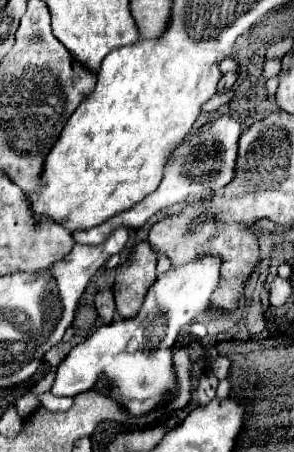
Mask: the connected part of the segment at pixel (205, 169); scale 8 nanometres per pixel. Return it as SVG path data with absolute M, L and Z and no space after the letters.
M226 112L222 116L208 118L206 124L194 136L186 138L174 150L174 154L166 162L162 184L158 186L158 190L154 194L149 194L131 209L116 214L114 218L104 222L104 226L100 226L100 228L92 228L88 232L76 232L74 240L80 242L80 244L100 244L108 238L108 234L114 226L126 225L134 229L140 228L162 208L172 208L176 204L186 204L194 198L202 198L208 192L214 192L214 190L226 186L234 178L234 164L236 164L240 134L242 134L242 122L238 118L234 118L232 114Z

